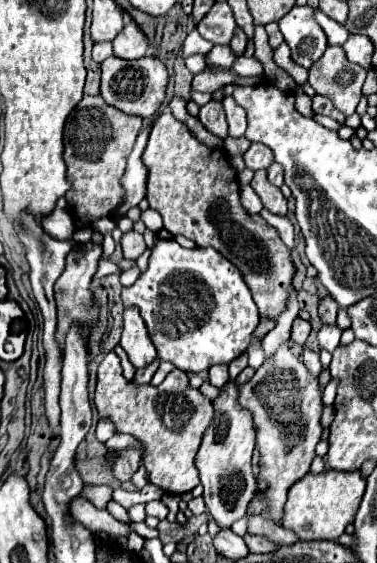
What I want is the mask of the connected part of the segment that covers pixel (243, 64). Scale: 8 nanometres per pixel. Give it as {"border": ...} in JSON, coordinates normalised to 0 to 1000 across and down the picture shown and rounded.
{"border":[[[647,98],[634,99],[615,117],[626,133],[637,137],[690,135],[700,131],[695,114],[676,103],[655,103]]]}

